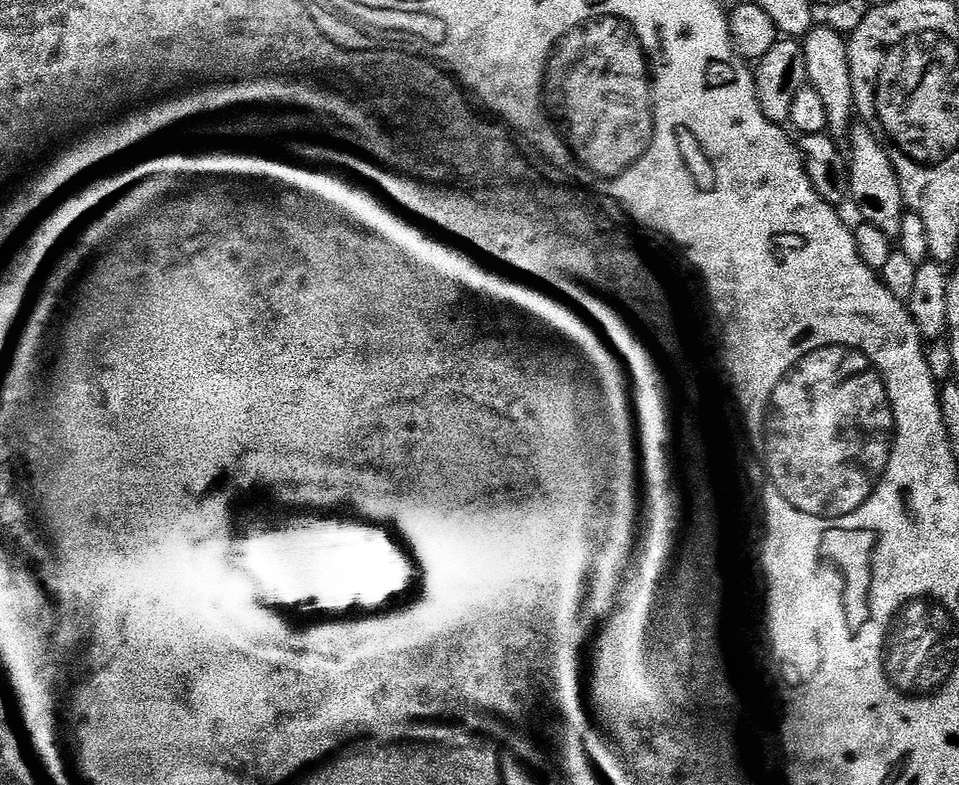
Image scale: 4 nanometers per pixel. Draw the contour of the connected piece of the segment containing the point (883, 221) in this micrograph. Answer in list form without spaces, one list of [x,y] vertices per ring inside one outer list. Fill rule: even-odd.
[[[860,122],[853,123],[850,129],[851,136],[852,187],[850,196],[853,196],[864,207],[863,219],[867,223],[878,226],[887,236],[899,237],[906,205],[900,185],[900,175],[896,172],[893,157],[891,155],[888,157],[888,152],[884,149],[885,141],[879,135],[876,137],[866,125]]]

